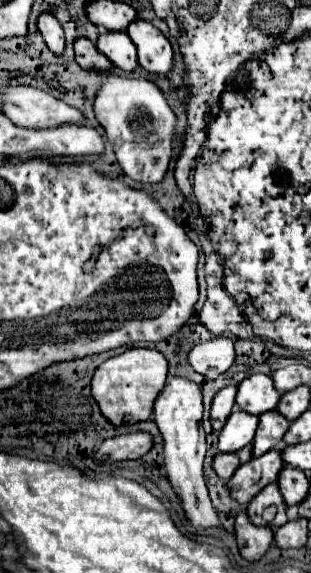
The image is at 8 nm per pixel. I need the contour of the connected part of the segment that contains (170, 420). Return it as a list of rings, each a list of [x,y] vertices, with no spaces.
[[[175,376],[171,382],[165,384],[163,392],[155,400],[155,422],[159,426],[159,432],[163,434],[165,444],[165,470],[167,478],[175,490],[175,494],[181,498],[183,510],[193,526],[211,528],[221,526],[219,518],[213,510],[205,478],[203,478],[203,458],[205,458],[205,432],[201,426],[203,416],[203,394],[199,386],[187,378]]]

